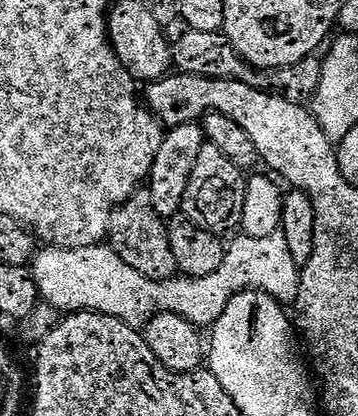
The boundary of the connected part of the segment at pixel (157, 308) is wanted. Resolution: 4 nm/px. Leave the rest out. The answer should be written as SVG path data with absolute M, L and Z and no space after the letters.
M282 233L256 239L239 237L232 247L230 244L226 248L223 264L221 269L217 269L217 273L213 273L208 279L191 279L190 281L183 277L173 279L145 277L145 273L137 273L137 269L133 269L133 265L125 265L125 261L121 261L121 257L117 257L117 253L110 245L52 246L50 249L43 250L36 254L29 270L39 290L39 298L44 304L47 302L49 306L63 311L62 313L100 311L103 315L117 317L136 329L150 323L155 316L166 314L180 315L200 329L210 328L221 317L221 313L227 308L229 301L243 291L264 291L284 305L294 304L299 295L301 267L296 263L293 253L289 253L289 245Z

